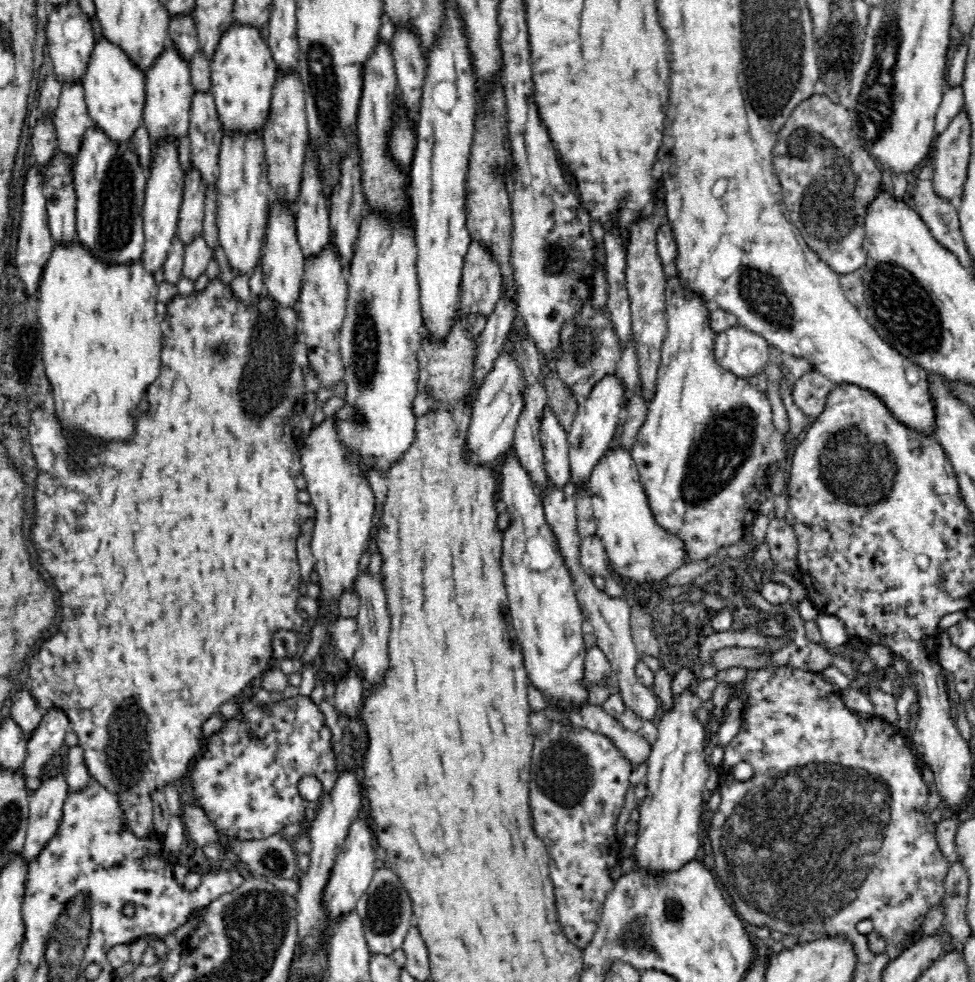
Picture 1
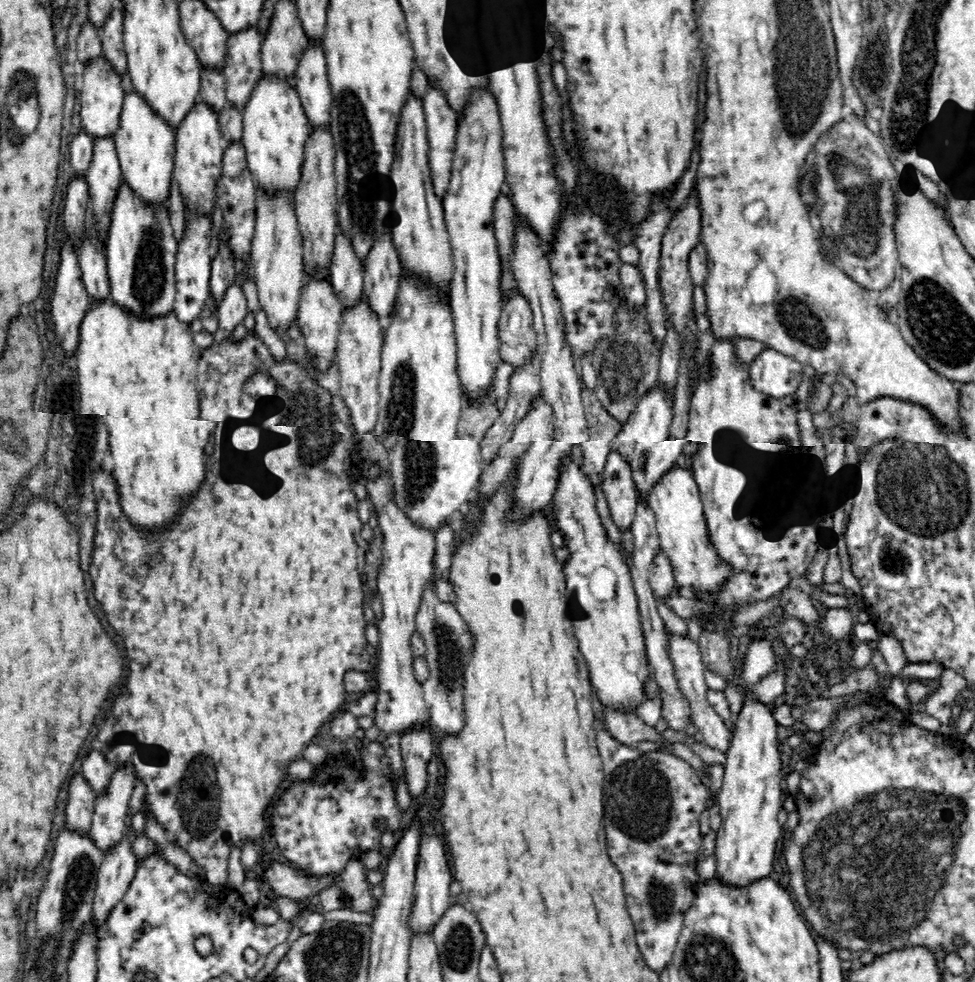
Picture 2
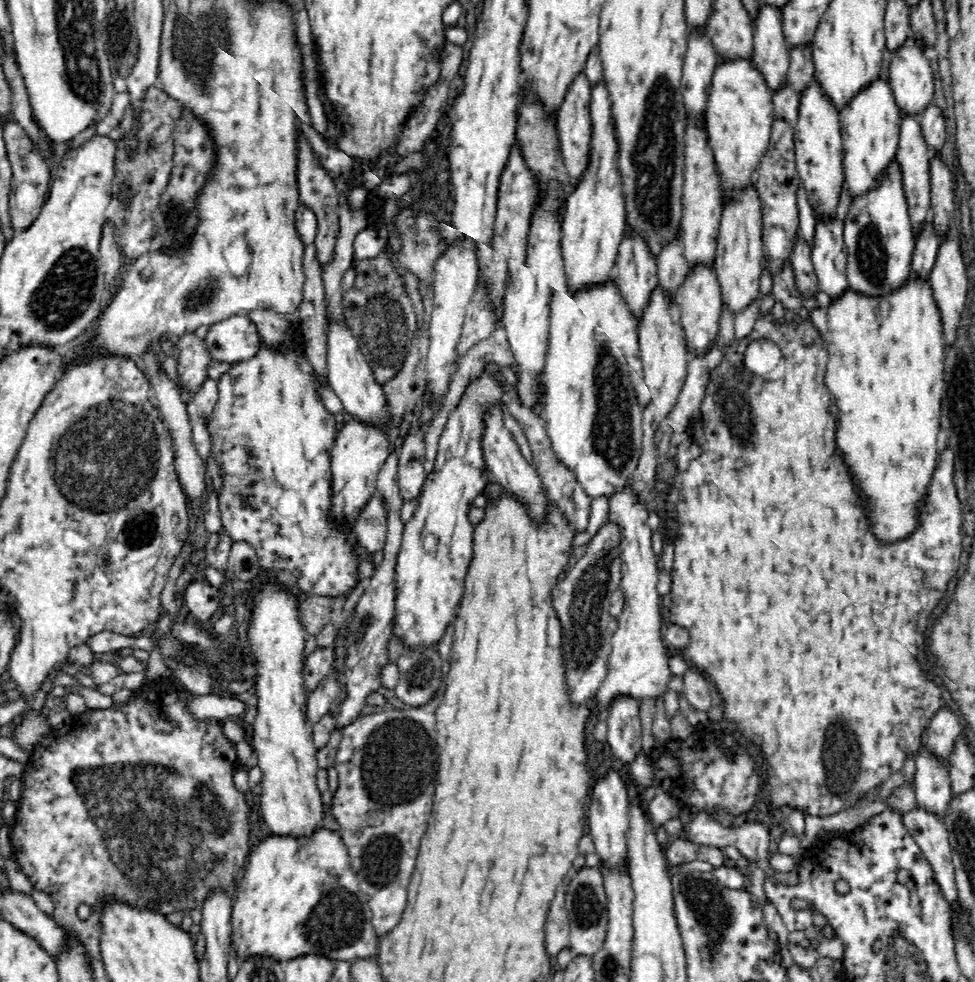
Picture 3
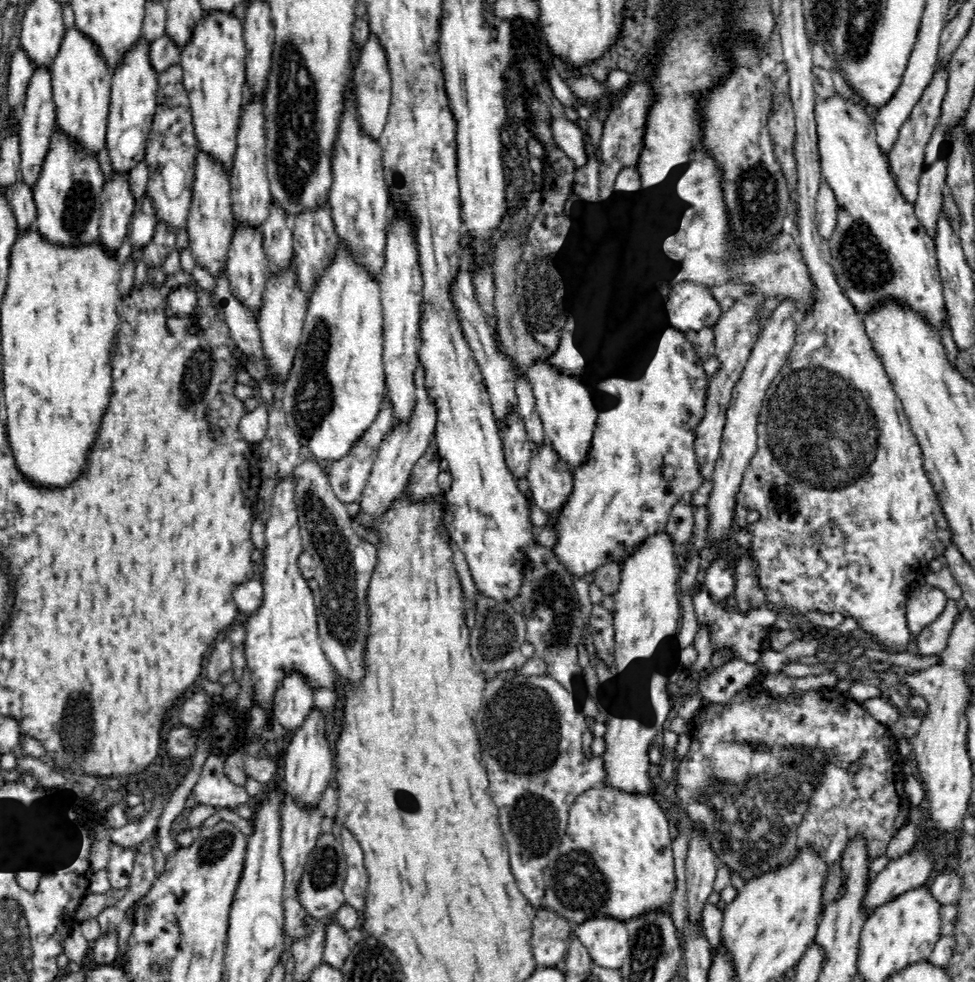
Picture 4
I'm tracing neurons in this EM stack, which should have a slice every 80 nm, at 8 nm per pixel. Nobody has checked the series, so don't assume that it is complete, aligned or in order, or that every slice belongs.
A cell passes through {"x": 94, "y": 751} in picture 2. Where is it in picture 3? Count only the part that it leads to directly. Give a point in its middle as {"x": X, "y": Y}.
{"x": 944, "y": 727}

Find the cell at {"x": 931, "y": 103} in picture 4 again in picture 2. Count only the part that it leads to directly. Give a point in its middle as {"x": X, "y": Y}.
{"x": 967, "y": 210}

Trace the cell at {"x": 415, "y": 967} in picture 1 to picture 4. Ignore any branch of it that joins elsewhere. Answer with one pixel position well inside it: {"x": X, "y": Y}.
{"x": 356, "y": 883}

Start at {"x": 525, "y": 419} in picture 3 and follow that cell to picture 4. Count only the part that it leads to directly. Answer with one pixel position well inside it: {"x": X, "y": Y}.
{"x": 348, "y": 476}

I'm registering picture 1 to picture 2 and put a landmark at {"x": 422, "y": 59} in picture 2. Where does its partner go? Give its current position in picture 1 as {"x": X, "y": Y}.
{"x": 393, "y": 24}

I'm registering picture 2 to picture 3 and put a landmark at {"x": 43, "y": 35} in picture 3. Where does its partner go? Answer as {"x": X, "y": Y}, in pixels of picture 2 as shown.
{"x": 953, "y": 62}

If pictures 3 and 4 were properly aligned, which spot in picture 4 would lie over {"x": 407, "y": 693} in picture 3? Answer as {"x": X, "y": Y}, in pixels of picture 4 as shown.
{"x": 513, "y": 659}

